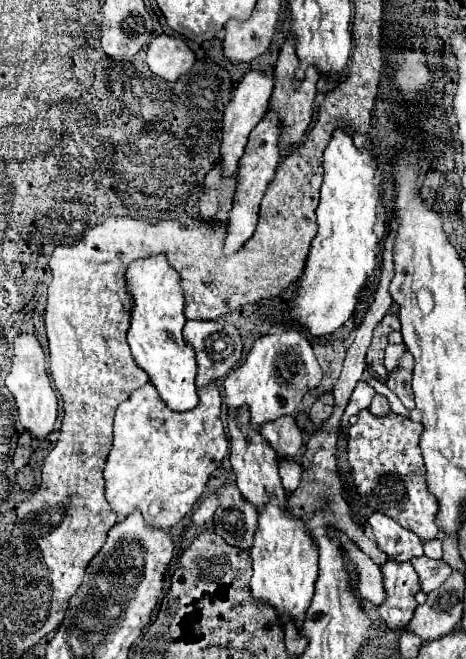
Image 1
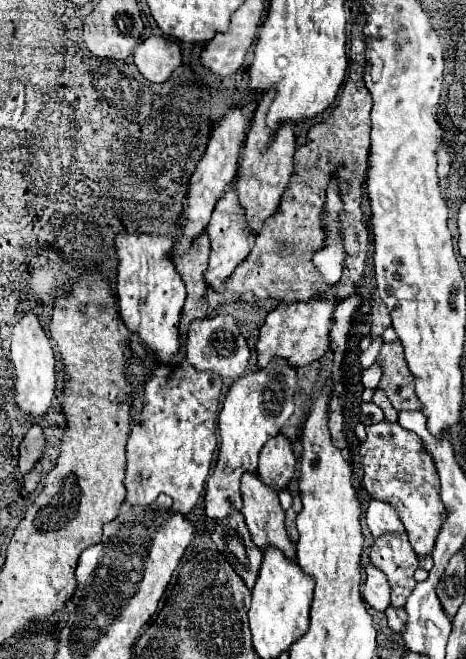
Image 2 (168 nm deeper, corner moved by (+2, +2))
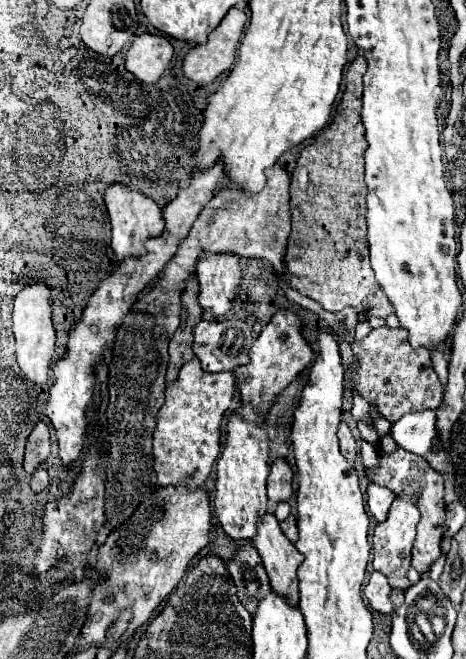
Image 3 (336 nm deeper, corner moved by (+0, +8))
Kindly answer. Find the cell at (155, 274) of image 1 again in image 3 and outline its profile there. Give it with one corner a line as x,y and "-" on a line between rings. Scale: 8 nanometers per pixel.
113,182
105,194
103,194
107,212
109,212
109,222
111,222
111,234
113,234
113,250
117,254
117,260
123,260
127,256
141,256
145,252
143,244
149,238
155,238
163,230
163,218
161,218
161,208
157,206
155,200
145,196
143,192
123,184
123,182

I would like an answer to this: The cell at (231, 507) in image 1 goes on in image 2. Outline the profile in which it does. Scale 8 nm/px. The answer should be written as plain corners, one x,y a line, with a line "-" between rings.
237,512
237,514
229,514
229,518
217,520
211,538
217,550
227,558
227,562
233,562
233,568
237,568
237,572
249,584
247,588
251,590
259,574
263,552
251,540
243,514

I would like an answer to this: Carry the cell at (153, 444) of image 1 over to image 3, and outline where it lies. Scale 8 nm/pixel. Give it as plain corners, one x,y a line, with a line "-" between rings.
193,358
179,370
179,378
165,388
165,404
159,410
157,428
153,436
153,452
155,452
155,472
159,486
175,486
179,480
185,480
191,488
197,488
207,480
211,474
213,462
217,460
221,452
221,422
225,418
225,412
231,406
235,394
235,378
231,372
217,372
209,374
203,372
199,366
199,360

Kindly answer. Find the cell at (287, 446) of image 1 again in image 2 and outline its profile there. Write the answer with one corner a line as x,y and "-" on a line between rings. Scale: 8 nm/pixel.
285,434
273,436
259,454
259,476
275,490
281,490
289,484
295,474
295,454
291,440

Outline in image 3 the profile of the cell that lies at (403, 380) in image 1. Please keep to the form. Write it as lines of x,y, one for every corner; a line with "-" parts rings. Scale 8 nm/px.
373,328
361,342
353,340
351,350
353,362
345,372
345,384
373,404
381,418
393,424
407,412
435,410
441,404
443,386
431,366
431,356
427,348
411,348
405,328

